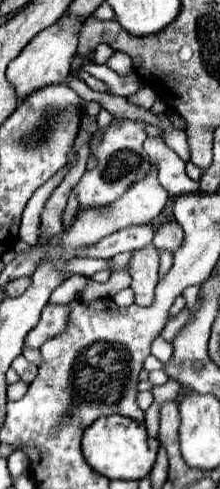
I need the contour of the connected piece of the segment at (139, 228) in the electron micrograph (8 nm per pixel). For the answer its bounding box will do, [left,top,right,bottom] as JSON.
[79,223,155,259]

